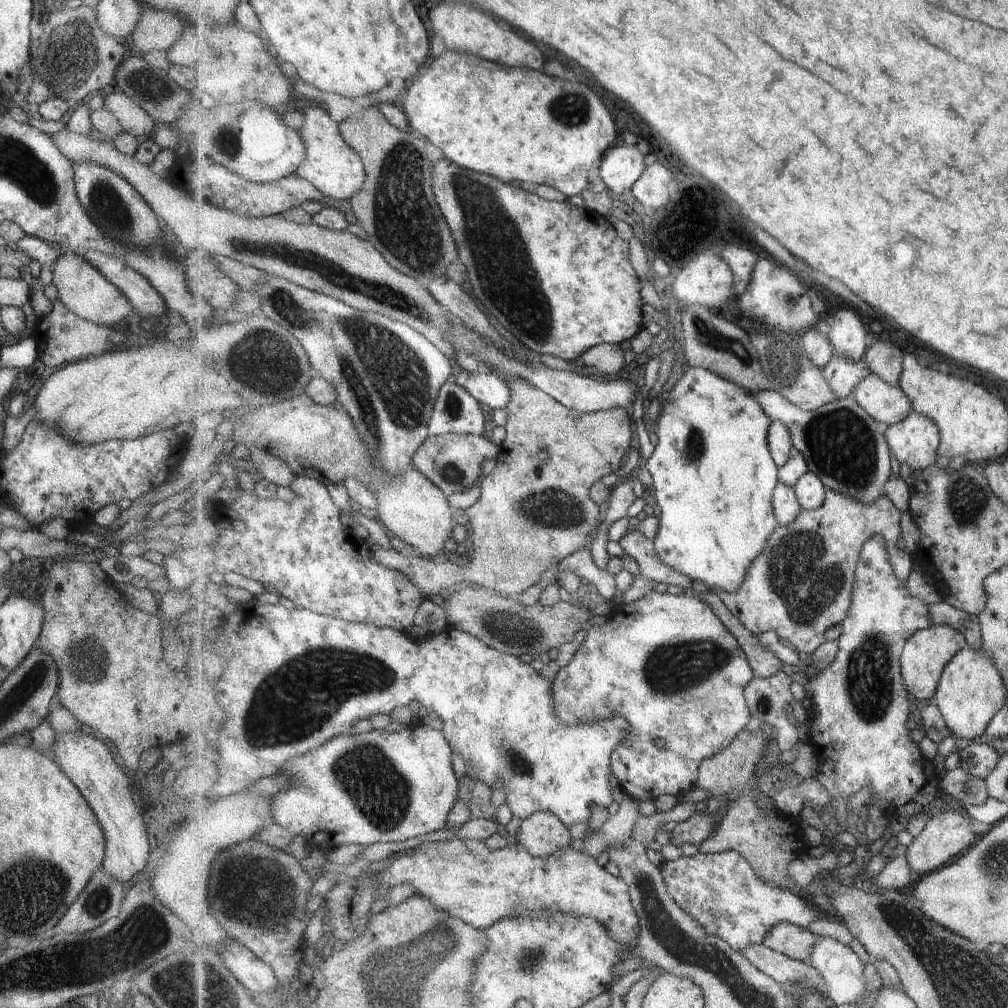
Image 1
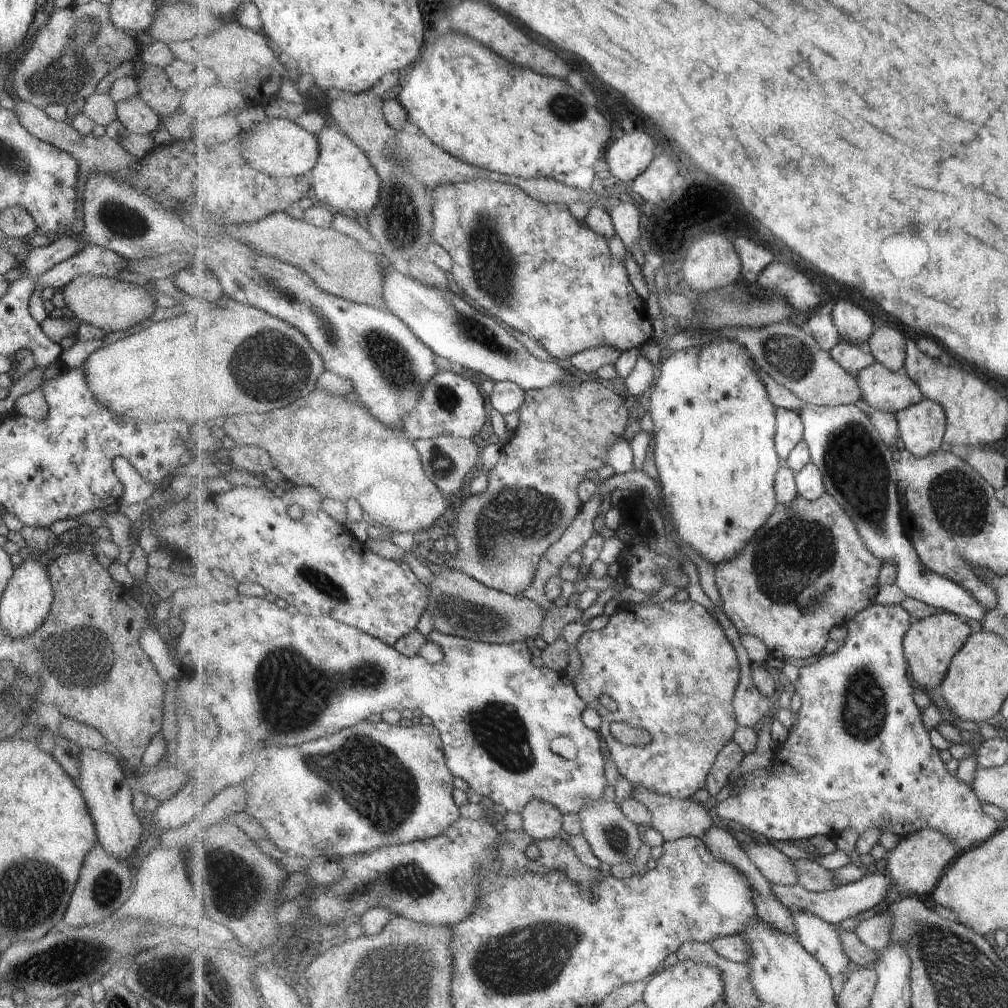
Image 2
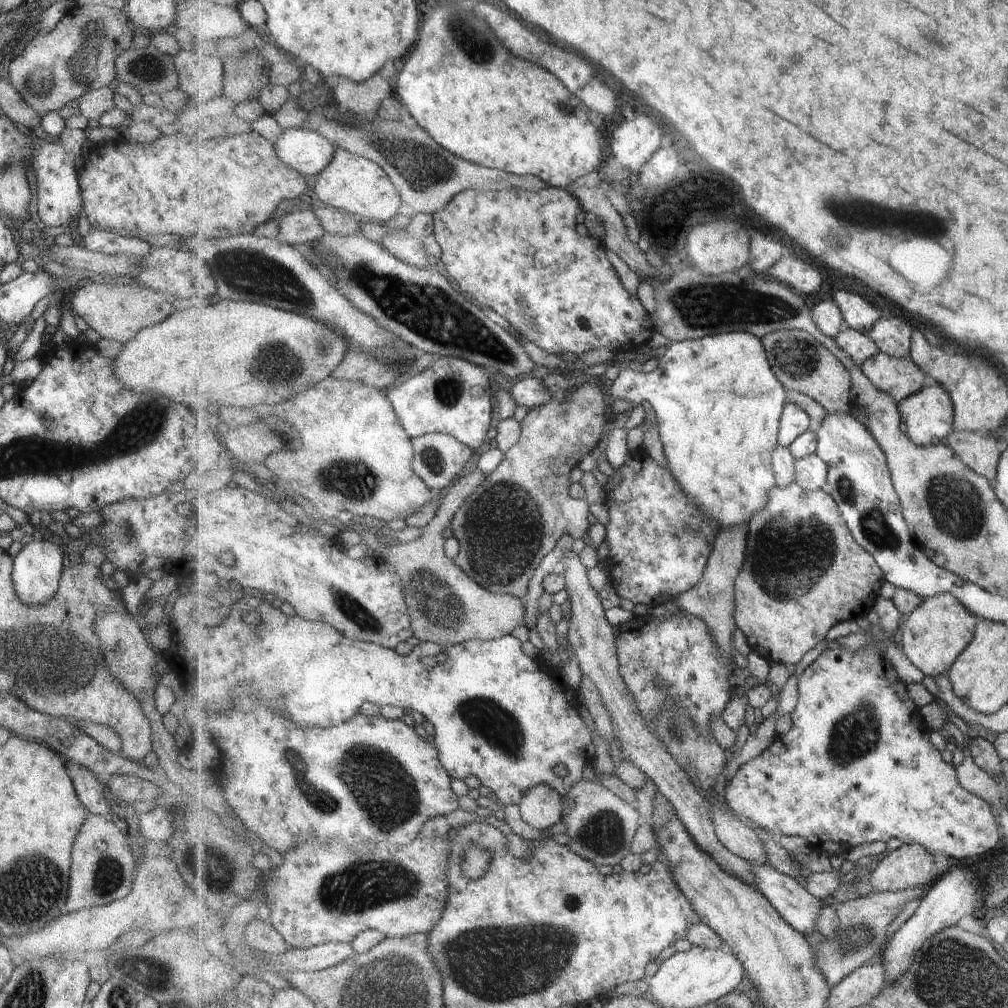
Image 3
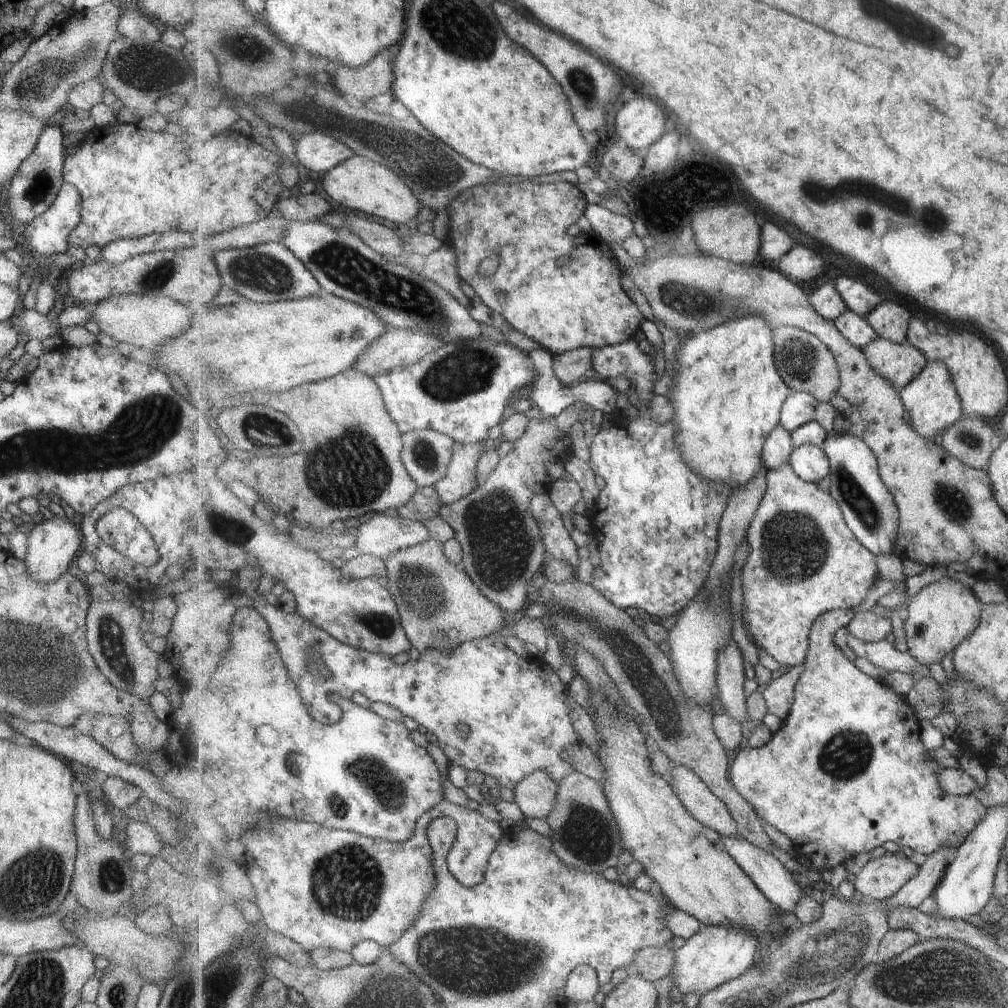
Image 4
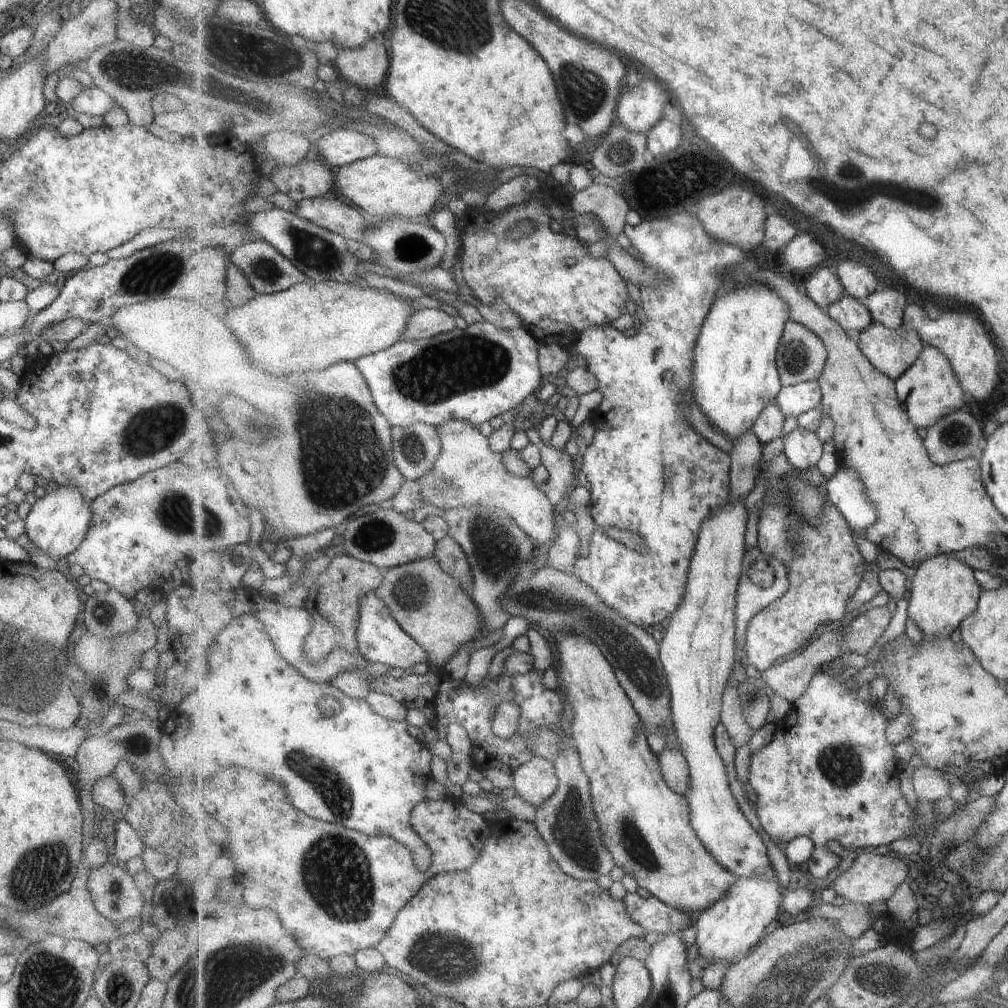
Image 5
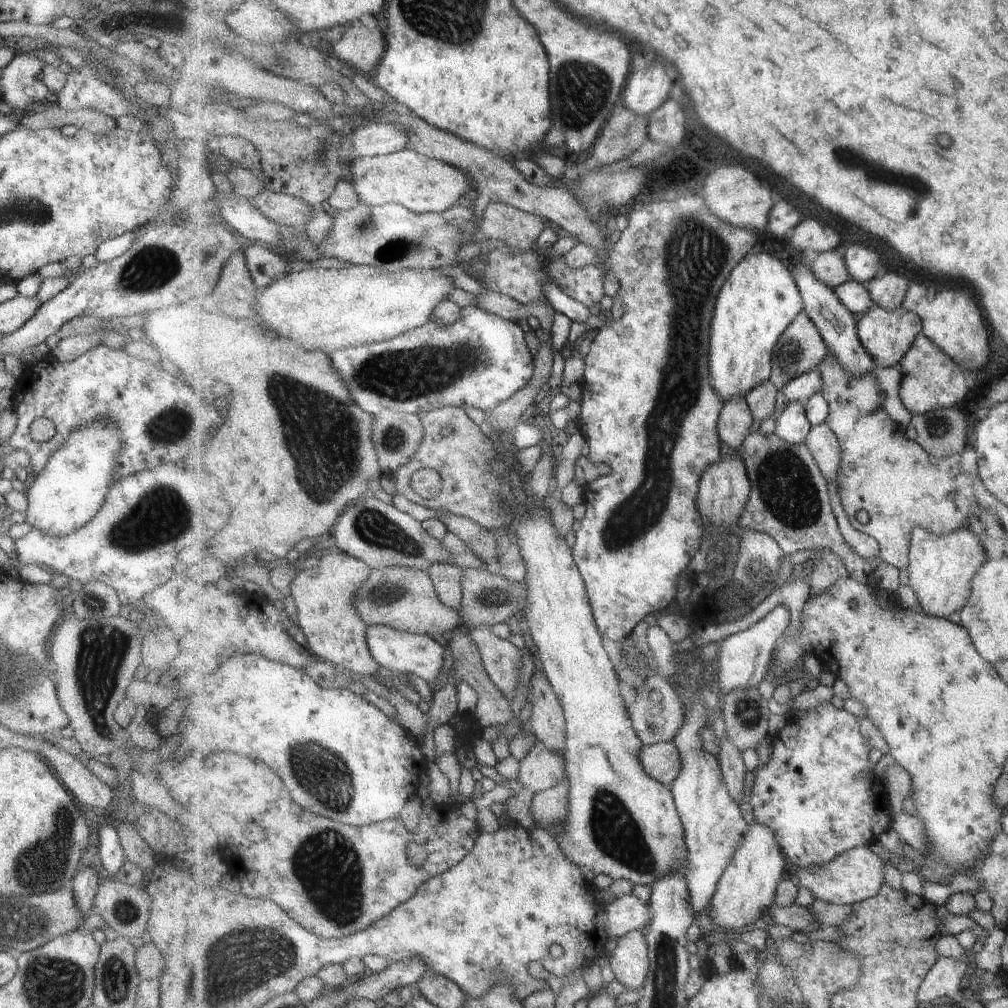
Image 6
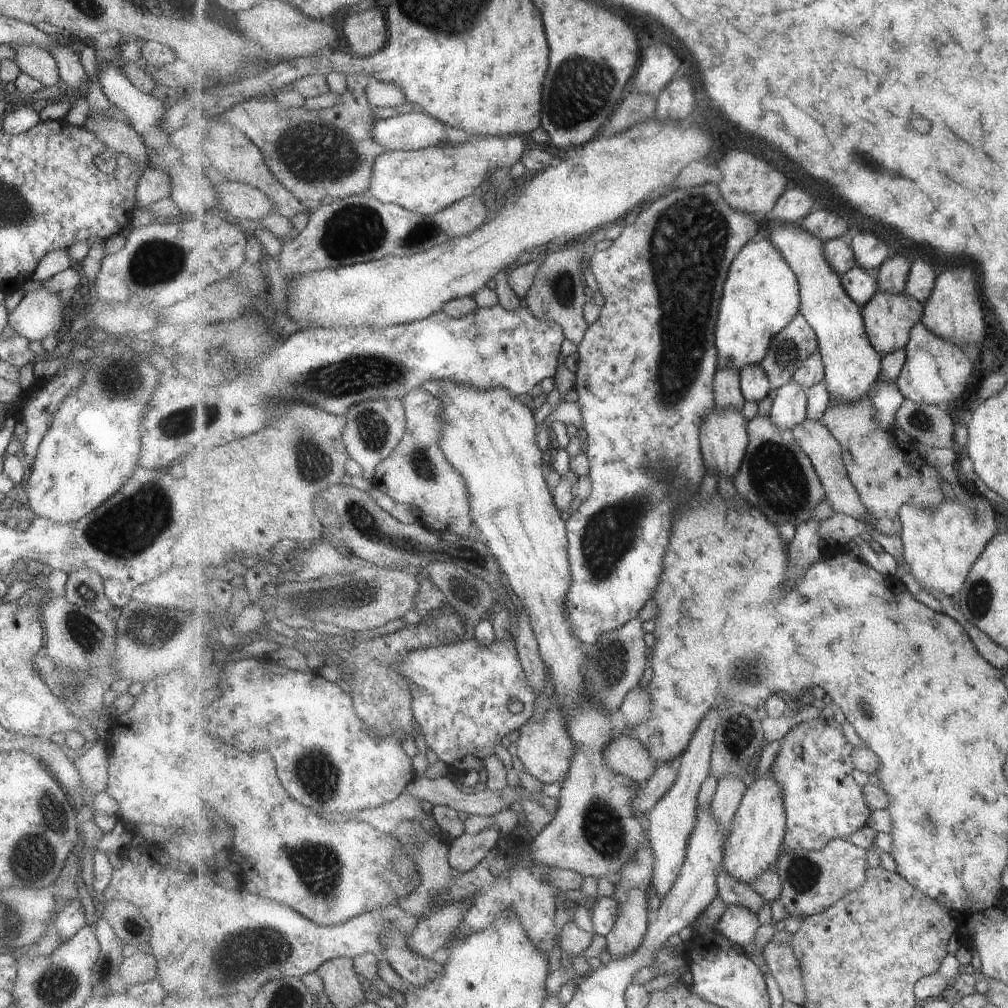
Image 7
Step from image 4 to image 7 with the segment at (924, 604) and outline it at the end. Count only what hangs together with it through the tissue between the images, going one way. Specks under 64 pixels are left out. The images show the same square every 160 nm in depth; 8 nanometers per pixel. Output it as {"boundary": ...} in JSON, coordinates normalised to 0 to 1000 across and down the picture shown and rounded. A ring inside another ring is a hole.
{"boundary":[[[970,492],[954,498],[938,495],[926,506],[898,500],[893,507],[893,516],[897,524],[893,531],[897,541],[896,553],[904,562],[914,585],[922,590],[924,587],[936,587],[943,593],[951,590],[960,576],[961,567],[987,531],[983,502],[977,494]]]}

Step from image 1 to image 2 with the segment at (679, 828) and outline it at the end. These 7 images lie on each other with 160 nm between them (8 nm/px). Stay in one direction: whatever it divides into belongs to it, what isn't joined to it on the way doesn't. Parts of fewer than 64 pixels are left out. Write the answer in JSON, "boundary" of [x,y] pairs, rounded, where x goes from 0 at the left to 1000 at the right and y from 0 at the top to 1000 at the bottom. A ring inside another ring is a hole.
{"boundary":[[[868,598],[865,602],[855,605],[844,617],[839,619],[840,631],[833,638],[831,644],[811,656],[804,657],[773,657],[768,658],[777,667],[783,677],[783,681],[795,690],[796,700],[791,706],[793,708],[791,718],[783,724],[782,731],[777,738],[774,738],[767,750],[767,760],[761,763],[751,763],[741,768],[739,778],[734,780],[735,787],[731,791],[722,791],[715,797],[711,797],[708,804],[708,812],[722,813],[736,817],[743,825],[749,825],[765,833],[799,833],[805,829],[815,827],[825,832],[830,831],[836,823],[846,821],[852,828],[862,821],[870,821],[872,825],[885,825],[893,831],[901,830],[903,827],[912,826],[918,822],[926,822],[938,827],[946,834],[961,832],[961,841],[972,838],[984,830],[990,821],[991,815],[981,812],[975,804],[973,794],[967,785],[956,776],[953,776],[947,769],[939,766],[939,758],[934,754],[931,744],[926,742],[922,734],[922,726],[916,720],[916,712],[912,701],[908,698],[908,683],[900,671],[901,655],[897,648],[897,633],[906,619],[906,611],[894,599],[874,600]]]}

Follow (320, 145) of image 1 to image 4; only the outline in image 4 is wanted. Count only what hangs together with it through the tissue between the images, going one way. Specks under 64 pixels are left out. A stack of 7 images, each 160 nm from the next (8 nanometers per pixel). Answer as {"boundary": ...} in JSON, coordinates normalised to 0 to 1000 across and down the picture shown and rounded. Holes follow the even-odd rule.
{"boundary":[[[352,154],[337,165],[321,173],[322,191],[343,207],[354,208],[366,214],[383,217],[402,228],[409,225],[419,202],[414,192],[406,187],[402,179],[390,169],[357,154]]]}

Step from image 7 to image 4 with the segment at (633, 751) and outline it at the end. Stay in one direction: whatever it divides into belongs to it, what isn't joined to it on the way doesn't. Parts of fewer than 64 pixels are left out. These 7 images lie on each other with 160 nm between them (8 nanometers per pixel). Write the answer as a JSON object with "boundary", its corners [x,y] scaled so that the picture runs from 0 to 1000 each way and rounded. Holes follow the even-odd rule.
{"boundary":[[[669,759],[664,776],[684,803],[699,819],[710,823],[717,830],[733,830],[731,814],[721,799],[682,761]]]}

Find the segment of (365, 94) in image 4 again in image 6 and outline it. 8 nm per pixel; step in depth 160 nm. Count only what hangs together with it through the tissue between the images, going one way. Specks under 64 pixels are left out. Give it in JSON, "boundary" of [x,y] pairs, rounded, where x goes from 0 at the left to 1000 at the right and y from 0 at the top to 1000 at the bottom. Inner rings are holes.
{"boundary":[[[350,24],[328,44],[333,57],[341,63],[359,71],[372,71],[384,52],[384,38],[376,30],[365,30],[360,24]]]}

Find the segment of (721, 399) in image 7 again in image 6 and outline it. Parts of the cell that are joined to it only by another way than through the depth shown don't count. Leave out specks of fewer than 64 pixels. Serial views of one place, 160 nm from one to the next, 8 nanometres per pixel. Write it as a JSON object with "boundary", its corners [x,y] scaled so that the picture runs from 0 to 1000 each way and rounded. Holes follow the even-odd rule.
{"boundary":[[[737,391],[719,397],[712,418],[714,437],[723,443],[733,446],[741,433],[745,431],[747,417],[744,403]]]}

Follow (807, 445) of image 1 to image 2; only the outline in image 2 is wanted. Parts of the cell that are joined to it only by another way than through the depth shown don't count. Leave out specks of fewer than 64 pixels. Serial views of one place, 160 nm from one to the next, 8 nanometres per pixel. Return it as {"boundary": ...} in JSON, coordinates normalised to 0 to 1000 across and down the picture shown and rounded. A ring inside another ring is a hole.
{"boundary":[[[797,400],[790,408],[798,421],[798,438],[804,444],[806,458],[817,470],[819,488],[829,494],[846,515],[861,545],[876,558],[888,558],[889,581],[902,592],[943,606],[958,615],[975,618],[980,605],[963,586],[942,573],[926,568],[912,556],[896,517],[887,450],[874,437],[864,415],[848,401],[813,404]]]}

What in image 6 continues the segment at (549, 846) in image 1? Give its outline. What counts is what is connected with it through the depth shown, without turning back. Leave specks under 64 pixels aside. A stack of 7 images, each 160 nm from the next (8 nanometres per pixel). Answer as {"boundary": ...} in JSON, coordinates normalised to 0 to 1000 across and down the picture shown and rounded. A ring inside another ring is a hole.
{"boundary":[[[534,735],[521,754],[516,756],[514,775],[530,788],[550,782],[562,773],[559,748],[546,744]]]}

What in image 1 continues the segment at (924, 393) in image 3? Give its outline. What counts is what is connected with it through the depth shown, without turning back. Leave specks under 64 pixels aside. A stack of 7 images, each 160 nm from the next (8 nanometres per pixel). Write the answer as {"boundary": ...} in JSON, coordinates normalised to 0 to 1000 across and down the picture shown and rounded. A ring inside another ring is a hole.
{"boundary":[[[905,408],[896,419],[877,424],[877,431],[886,452],[905,467],[918,466],[930,458],[934,427],[924,413]]]}

